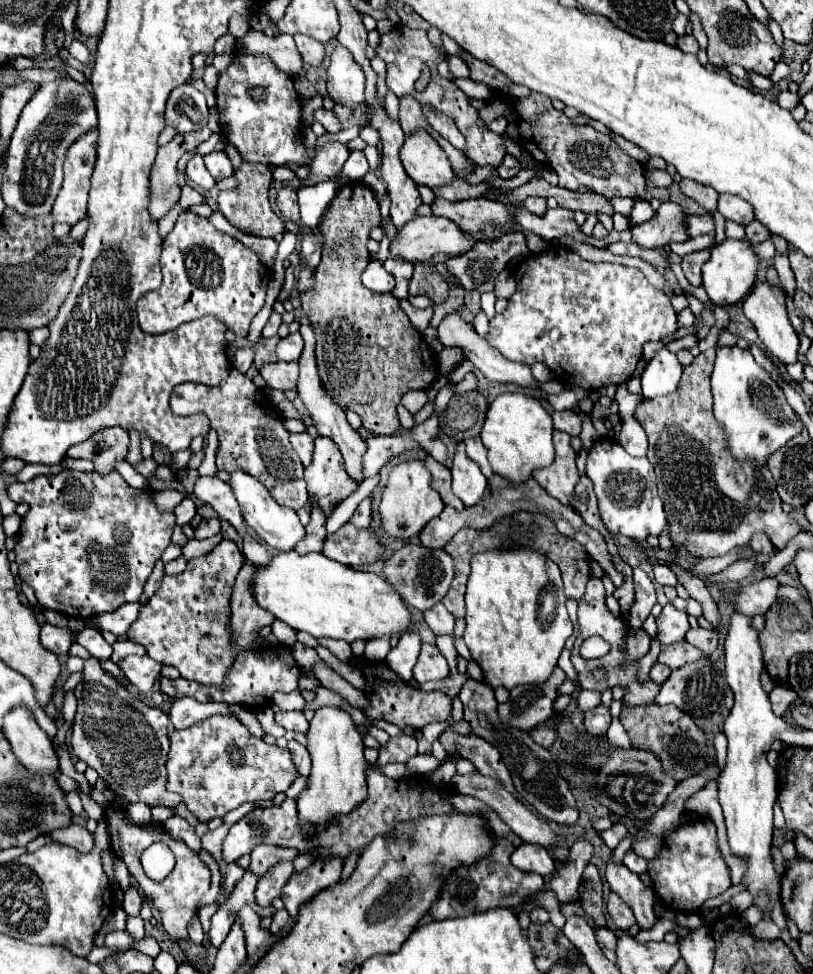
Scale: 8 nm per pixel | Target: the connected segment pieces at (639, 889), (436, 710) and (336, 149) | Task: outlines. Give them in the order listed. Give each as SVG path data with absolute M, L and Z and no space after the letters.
M610 858L610 862L606 864L606 880L610 884L610 888L622 896L622 900L634 910L638 926L640 928L652 928L656 922L654 916L654 890L644 886L642 880L638 878L638 874L630 872L622 862L614 862Z
M360 658L360 672L366 680L366 686L364 686L364 696L368 698L370 706L364 708L364 716L370 718L370 720L386 720L390 724L396 724L400 728L414 728L414 730L420 730L424 728L426 724L430 722L444 722L450 718L450 712L452 712L452 700L438 692L438 690L432 690L432 692L422 692L422 690L416 690L412 688L408 682L404 682L402 678L398 678L398 674L394 674L386 662L370 662L366 658Z
M336 142L324 144L310 164L308 178L300 180L300 186L316 186L324 180L334 180L338 186L346 184L346 180L342 180L342 166L348 154L350 150L344 144L336 144Z

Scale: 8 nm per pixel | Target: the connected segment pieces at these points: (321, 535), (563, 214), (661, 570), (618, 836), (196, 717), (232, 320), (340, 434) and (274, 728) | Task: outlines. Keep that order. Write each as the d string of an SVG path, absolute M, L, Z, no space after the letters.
M310 496L310 504L312 504L312 510L310 510L310 522L306 526L306 536L294 548L298 554L322 552L322 546L324 546L324 540L326 540L326 514L316 504L314 496Z
M518 206L516 212L518 224L522 226L522 230L526 232L534 232L538 236L544 236L544 240L556 240L560 236L570 236L576 242L588 244L596 248L606 248L609 244L615 242L630 242L630 230L609 232L608 236L604 239L595 239L592 236L584 235L580 227L574 220L574 212L564 210L564 208L556 208L556 210L546 210L544 216L536 216L536 214L528 214L524 208Z
M656 564L654 566L654 576L656 576L656 582L660 584L660 586L676 586L678 584L678 580L676 580L676 574L674 572L670 572L668 570L668 566L664 566L664 564Z
M618 822L618 824L612 824L612 828L608 828L608 830L604 830L604 832L598 832L598 834L600 834L600 838L604 840L604 844L606 844L610 850L614 850L614 848L618 846L618 842L624 838L626 832L628 832L628 828Z
M180 698L172 704L170 708L170 722L174 726L174 730L184 730L212 714L230 714L228 710L228 704L218 704L218 702L208 702L208 704L202 704L202 702L194 702L192 698Z
M182 212L172 232L164 238L160 266L164 274L162 286L146 292L136 306L140 328L146 334L162 334L182 322L214 314L226 322L230 332L238 338L246 338L252 318L264 306L270 280L256 252L216 230L208 218L194 212Z
M310 324L300 326L300 334L302 334L302 338L304 338L304 350L302 350L300 358L298 358L298 364L300 364L298 392L300 392L300 398L302 398L304 406L308 408L310 416L314 418L318 432L320 432L322 436L332 438L332 440L338 444L340 452L342 452L342 456L344 456L344 460L346 460L346 472L350 474L352 480L356 480L356 482L360 484L360 482L364 480L362 456L364 456L364 452L366 452L366 442L364 442L364 440L360 438L360 434L346 422L344 412L334 404L334 400L330 398L330 394L328 394L326 390L322 390L322 382L320 382L320 378L318 378L318 370L316 370L316 362L314 362L314 330L312 330L312 326L310 326Z
M270 707L258 711L257 718L265 733L274 736L276 739L285 735L286 730L276 724L274 720L275 713Z

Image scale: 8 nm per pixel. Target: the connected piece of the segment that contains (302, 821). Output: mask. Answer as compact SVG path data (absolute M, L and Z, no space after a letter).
M320 708L314 712L314 718L310 720L310 730L306 732L308 736L308 752L312 758L312 770L308 776L308 786L296 796L296 808L298 808L298 826L300 832L306 838L314 838L318 834L318 830L324 830L330 826L330 822L340 816L340 814L348 814L352 812L358 804L362 804L366 800L366 778L364 772L368 768L368 762L364 760L364 744L362 744L362 736L358 734L352 718L338 708Z

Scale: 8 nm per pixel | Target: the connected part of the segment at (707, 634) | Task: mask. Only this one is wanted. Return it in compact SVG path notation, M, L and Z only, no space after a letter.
M702 628L688 630L684 640L688 644L696 646L698 650L702 650L706 656L710 656L716 650L716 646L718 646L718 634L716 634L716 630L702 630Z

